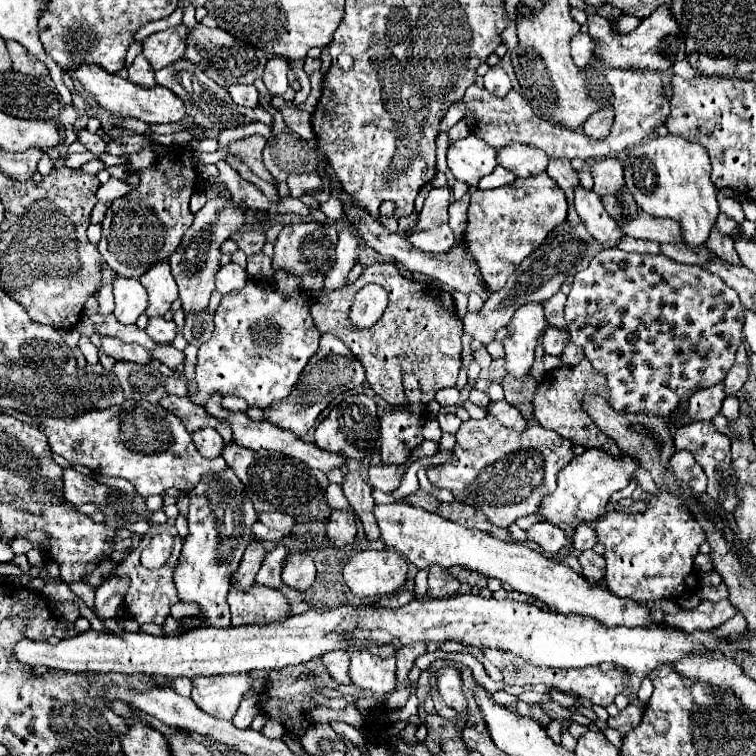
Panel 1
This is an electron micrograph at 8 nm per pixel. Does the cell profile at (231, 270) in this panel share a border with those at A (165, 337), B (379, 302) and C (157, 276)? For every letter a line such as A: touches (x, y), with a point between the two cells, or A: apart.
A: apart
B: apart
C: apart

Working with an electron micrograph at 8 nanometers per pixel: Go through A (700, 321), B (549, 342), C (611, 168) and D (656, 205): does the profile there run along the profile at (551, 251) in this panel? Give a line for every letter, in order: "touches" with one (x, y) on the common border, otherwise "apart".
A: touches (589, 262)
B: apart
C: apart
D: apart

